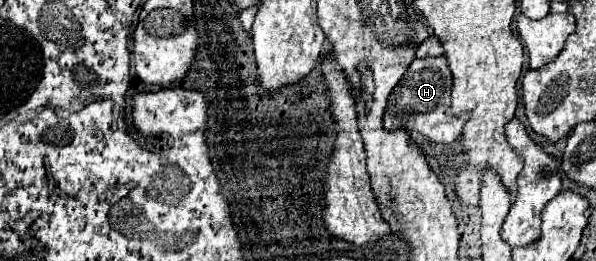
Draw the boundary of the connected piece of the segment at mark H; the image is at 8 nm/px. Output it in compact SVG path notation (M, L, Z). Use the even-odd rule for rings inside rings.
M443 56L413 60L405 72L405 78L401 78L401 82L393 88L393 94L389 96L383 126L389 132L397 128L403 128L405 132L417 130L429 142L451 144L461 136L467 116L465 114L461 118L449 116L445 112L449 106L449 98L451 98L451 70L447 66L447 60Z

